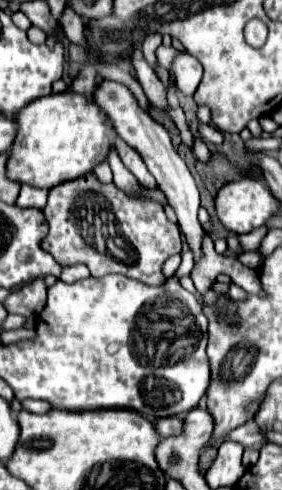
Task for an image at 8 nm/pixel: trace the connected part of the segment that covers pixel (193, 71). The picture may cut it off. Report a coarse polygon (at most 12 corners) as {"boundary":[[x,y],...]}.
{"boundary":[[181,52],[173,68],[181,94],[195,94],[203,66]]}

